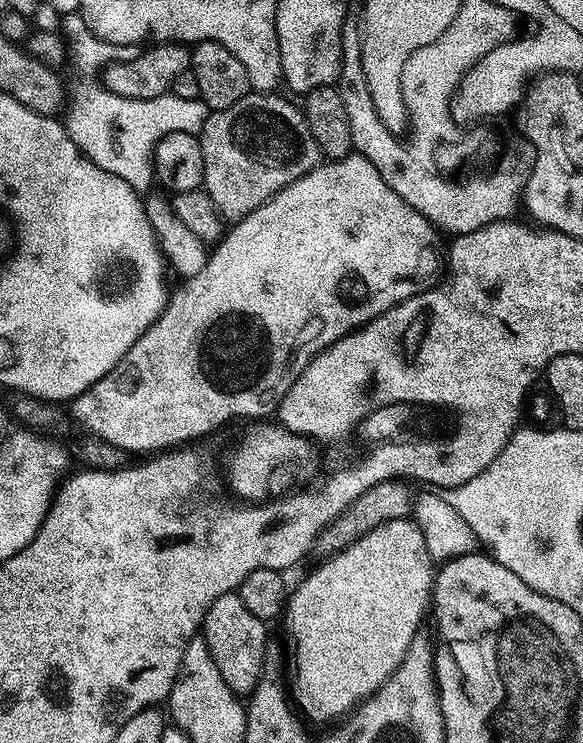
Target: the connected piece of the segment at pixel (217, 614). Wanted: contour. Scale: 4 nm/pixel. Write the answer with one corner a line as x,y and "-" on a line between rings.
236,592
222,594
204,616
202,635
206,646
210,646
214,666
218,666
226,686
241,698
251,694
265,675
264,647
268,644
268,628
265,621
259,620
246,608

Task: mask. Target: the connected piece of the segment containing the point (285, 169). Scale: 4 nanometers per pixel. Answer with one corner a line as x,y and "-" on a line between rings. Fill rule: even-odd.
249,91
234,106
226,110
209,111
203,130
198,133
202,158
204,159
203,191
208,193
221,217
235,222
261,208
272,196
277,196
286,186
302,178
311,168
321,163
322,153
303,111
296,108
280,94

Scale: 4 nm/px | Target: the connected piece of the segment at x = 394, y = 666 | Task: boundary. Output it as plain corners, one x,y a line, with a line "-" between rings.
412,518
406,520
391,520
358,538
349,548
344,548
341,552
329,555
325,564
320,564
296,589
290,592
290,599
282,613
284,628
292,635
292,660
296,663
296,669
292,672
292,690
290,686
290,696
295,707
299,709
305,717
312,720
336,720
339,716
347,717
361,702
368,700
375,695
389,678
398,670
398,666
406,658
408,651
412,649
412,639
421,631
420,623
430,608
432,598
432,581
434,579
434,561
430,553
427,552
426,541
423,532

